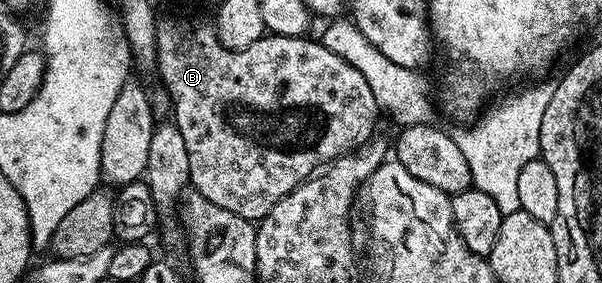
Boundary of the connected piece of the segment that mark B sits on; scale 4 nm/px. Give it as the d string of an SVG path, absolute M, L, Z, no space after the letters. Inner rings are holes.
M164 16L156 19L156 65L154 67L155 73L160 73L160 78L164 81L164 86L168 89L168 94L172 97L172 110L176 113L174 123L178 132L182 134L183 140L186 144L186 153L189 156L189 176L191 178L191 189L198 191L200 195L206 200L210 200L210 204L218 204L218 208L226 208L226 212L234 212L238 216L247 218L249 220L259 220L268 215L268 210L278 200L282 200L282 196L286 196L295 186L300 182L305 182L319 166L323 166L325 162L334 160L340 154L347 154L350 150L355 150L356 147L361 146L369 138L377 133L376 130L376 114L378 115L378 107L374 100L374 92L370 92L370 84L366 84L366 80L362 77L362 72L358 72L358 68L354 68L350 64L346 64L346 60L342 60L342 56L334 56L334 52L330 52L330 48L324 46L323 41L316 40L311 42L311 37L305 36L302 38L295 38L294 36L282 36L281 34L273 34L271 32L265 33L264 37L259 38L254 44L250 44L241 50L228 50L224 47L222 42L216 38L216 32L211 21L199 22L196 18L164 18Z

